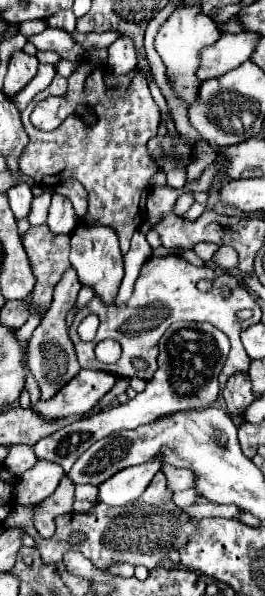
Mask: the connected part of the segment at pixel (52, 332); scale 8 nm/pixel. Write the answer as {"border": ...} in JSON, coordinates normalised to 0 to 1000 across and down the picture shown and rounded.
{"border":[[[253,451],[245,455],[245,465],[208,478],[208,495],[200,495],[200,508],[192,515],[177,518],[177,525],[162,529],[162,539],[155,545],[125,555],[117,569],[109,569],[109,619],[155,653],[155,669],[162,673],[185,673],[200,669],[298,622],[298,606],[291,606],[291,592],[283,592],[283,579],[260,565],[260,555],[253,555],[253,529],[268,522],[268,515],[283,512],[291,505],[291,492],[306,485],[306,475],[291,468],[291,458],[283,451]]]}

